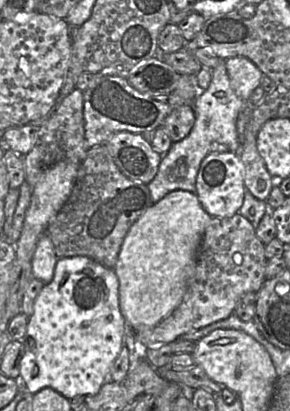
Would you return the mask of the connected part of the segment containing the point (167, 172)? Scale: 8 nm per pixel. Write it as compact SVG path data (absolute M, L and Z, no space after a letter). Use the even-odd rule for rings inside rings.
M221 60L212 70L212 78L208 88L196 97L192 103L195 123L190 133L181 141L172 143L169 151L162 155L155 177L147 184L151 200L154 204L175 190L183 190L196 194L196 176L202 160L210 153L212 142L227 145L231 152L240 157L240 143L237 136L236 120L242 107L242 100L231 87L225 60Z

